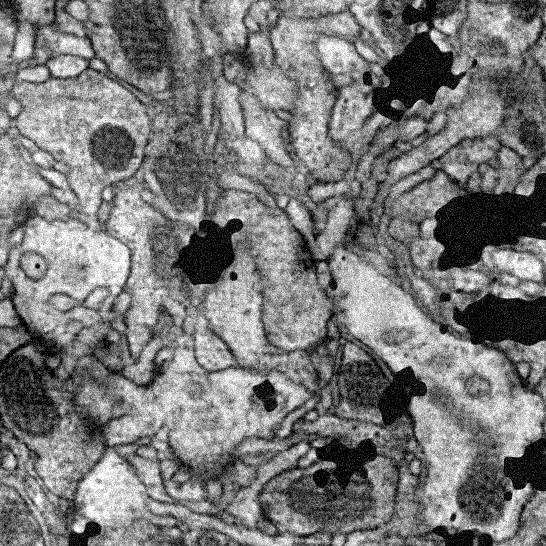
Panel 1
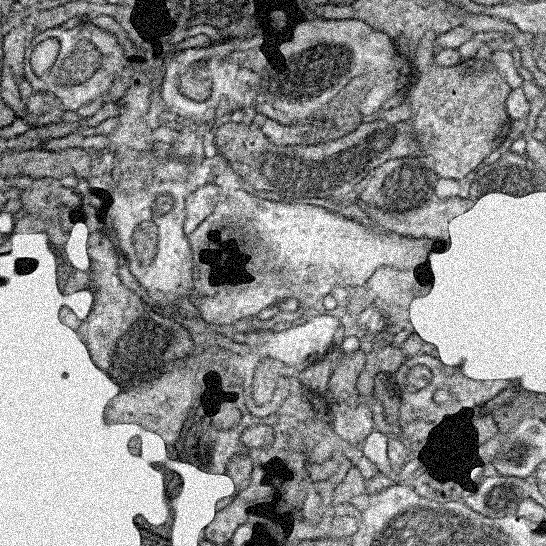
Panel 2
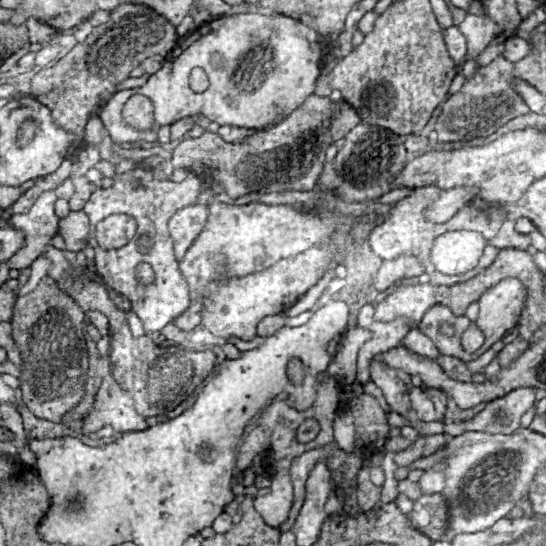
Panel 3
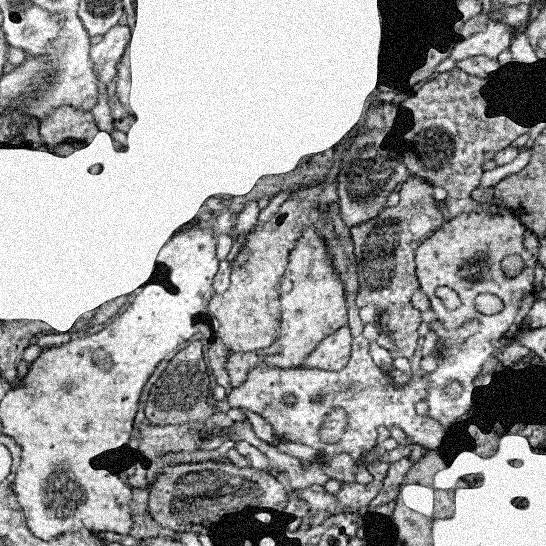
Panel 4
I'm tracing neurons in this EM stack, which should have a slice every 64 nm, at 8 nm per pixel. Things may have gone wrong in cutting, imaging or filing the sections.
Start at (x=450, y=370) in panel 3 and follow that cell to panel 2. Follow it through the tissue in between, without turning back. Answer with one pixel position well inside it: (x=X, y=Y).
(x=419, y=431)

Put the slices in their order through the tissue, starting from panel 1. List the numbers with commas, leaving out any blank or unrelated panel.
1, 4, 3, 2

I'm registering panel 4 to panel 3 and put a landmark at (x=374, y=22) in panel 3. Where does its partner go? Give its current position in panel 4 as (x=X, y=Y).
(x=510, y=144)

